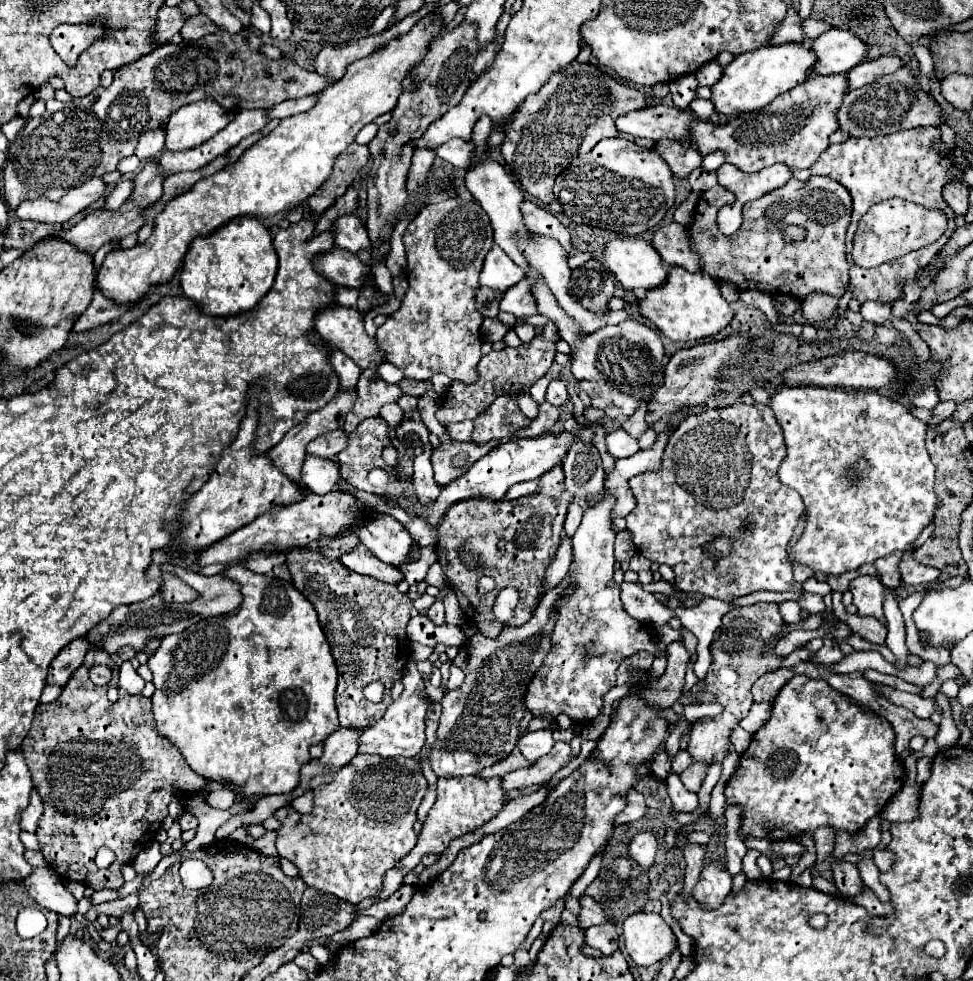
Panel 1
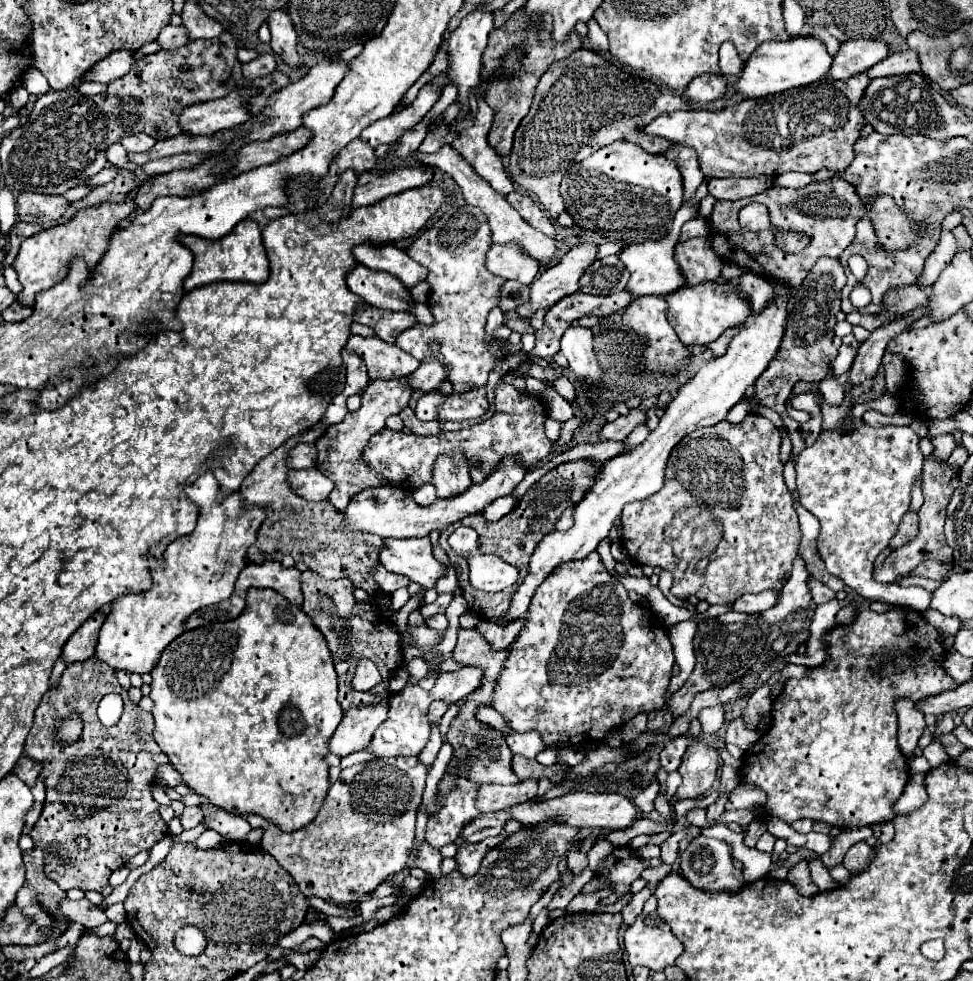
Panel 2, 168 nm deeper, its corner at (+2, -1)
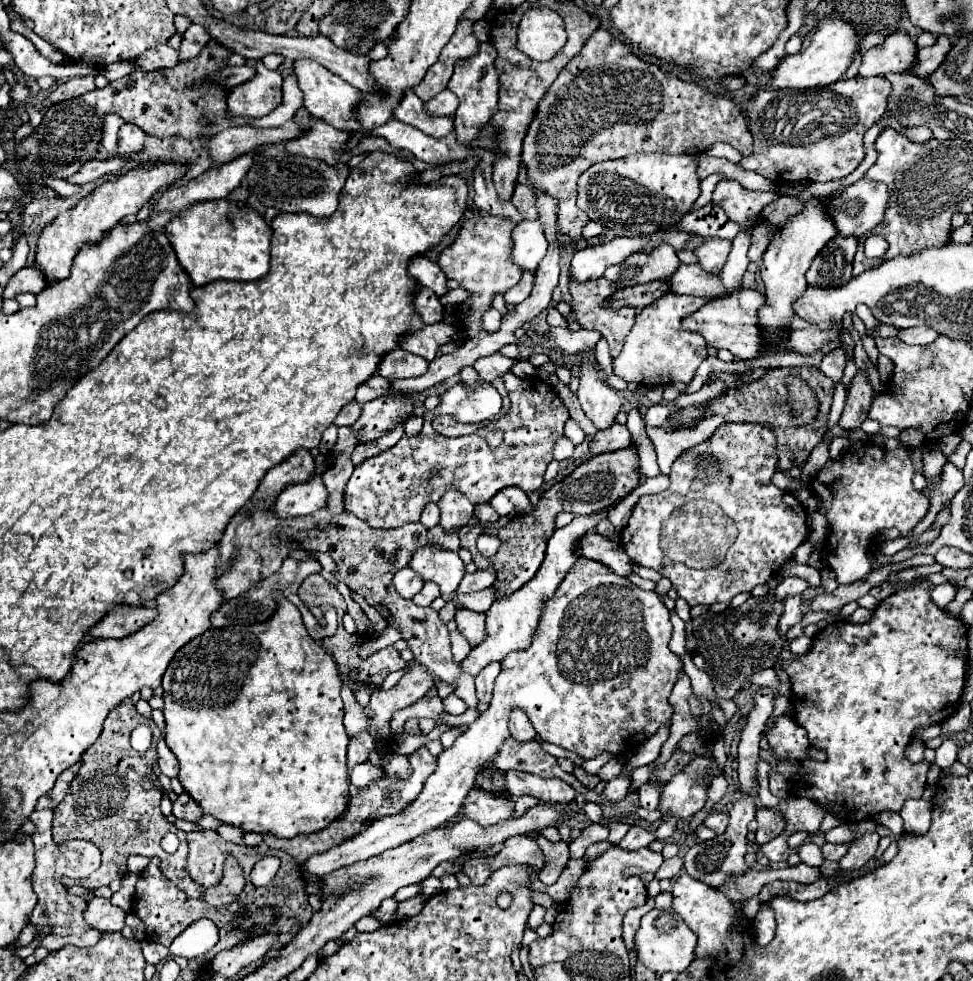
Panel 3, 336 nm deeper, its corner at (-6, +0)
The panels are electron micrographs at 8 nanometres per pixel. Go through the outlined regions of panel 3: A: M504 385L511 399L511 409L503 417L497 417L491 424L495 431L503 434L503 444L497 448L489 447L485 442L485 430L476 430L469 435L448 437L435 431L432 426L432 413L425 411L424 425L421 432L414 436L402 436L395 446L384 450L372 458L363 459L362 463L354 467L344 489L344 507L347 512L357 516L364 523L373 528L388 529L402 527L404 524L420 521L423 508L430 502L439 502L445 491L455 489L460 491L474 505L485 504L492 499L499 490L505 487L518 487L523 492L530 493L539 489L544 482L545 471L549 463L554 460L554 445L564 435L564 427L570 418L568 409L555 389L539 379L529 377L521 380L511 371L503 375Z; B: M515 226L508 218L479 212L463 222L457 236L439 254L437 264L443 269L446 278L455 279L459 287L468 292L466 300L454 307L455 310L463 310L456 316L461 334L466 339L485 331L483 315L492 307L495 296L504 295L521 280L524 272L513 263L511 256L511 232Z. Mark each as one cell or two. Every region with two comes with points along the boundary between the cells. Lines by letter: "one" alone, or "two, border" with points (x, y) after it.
A: one
B: one

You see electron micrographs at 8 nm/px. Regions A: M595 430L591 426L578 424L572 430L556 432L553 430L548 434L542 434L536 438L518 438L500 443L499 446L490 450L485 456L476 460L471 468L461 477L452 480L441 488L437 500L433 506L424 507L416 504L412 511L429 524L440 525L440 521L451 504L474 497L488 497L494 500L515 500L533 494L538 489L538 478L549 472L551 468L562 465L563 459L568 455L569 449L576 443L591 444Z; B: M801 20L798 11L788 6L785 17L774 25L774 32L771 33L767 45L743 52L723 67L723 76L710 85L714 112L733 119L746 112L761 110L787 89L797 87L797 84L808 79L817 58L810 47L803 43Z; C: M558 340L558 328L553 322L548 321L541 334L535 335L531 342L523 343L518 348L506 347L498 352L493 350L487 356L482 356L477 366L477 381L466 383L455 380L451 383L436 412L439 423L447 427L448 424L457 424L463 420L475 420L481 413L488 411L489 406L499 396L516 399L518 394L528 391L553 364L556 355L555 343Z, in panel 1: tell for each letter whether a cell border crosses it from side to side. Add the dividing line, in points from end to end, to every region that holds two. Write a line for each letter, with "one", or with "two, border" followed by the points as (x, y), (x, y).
A: two, border (537, 479), (528, 479), (515, 483), (504, 494), (504, 498)
B: two, border (802, 43), (788, 42), (778, 45), (767, 45)
C: one

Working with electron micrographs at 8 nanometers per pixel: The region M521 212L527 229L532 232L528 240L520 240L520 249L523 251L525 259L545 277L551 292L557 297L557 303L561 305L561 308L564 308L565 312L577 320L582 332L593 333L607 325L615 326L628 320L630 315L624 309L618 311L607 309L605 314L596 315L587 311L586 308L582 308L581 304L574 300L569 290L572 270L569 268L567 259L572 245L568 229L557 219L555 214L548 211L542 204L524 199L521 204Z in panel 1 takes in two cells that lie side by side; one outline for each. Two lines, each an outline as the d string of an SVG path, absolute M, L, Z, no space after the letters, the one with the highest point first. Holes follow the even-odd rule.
M525 199L521 204L521 212L525 225L532 235L551 237L561 244L565 253L569 253L572 248L571 235L555 214L542 204Z
M530 235L528 240L520 240L520 249L523 251L525 259L527 259L529 264L532 264L532 266L545 277L551 292L557 297L557 303L561 305L561 308L564 308L565 312L577 320L582 332L593 333L599 330L599 328L604 328L607 325L615 326L621 322L625 322L625 320L628 320L630 317L624 309L618 311L607 309L605 314L592 314L587 311L586 308L582 308L581 304L574 300L569 290L572 270L568 265L568 253L565 253L565 250L563 250L561 244L559 244L557 240L546 236Z

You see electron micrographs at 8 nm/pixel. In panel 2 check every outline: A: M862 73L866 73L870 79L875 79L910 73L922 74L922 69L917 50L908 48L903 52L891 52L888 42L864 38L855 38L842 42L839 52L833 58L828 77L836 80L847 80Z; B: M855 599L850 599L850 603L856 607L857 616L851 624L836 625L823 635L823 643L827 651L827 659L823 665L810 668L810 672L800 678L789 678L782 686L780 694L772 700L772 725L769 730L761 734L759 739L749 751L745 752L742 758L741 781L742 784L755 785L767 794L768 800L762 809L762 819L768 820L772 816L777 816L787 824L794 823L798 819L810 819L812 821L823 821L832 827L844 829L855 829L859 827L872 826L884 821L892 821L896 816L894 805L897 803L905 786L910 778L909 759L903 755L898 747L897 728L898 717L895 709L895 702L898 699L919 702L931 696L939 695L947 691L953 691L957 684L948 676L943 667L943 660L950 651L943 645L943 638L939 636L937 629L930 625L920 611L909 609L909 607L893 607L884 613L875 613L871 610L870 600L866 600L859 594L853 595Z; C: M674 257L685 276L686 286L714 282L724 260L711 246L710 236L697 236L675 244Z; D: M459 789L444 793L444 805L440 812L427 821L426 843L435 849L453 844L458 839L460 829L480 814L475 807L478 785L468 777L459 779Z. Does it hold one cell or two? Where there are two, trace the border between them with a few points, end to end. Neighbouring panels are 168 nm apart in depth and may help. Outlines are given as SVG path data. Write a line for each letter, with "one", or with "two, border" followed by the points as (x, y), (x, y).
A: two, border (892, 53), (878, 63), (865, 72)
B: one
C: one
D: one

